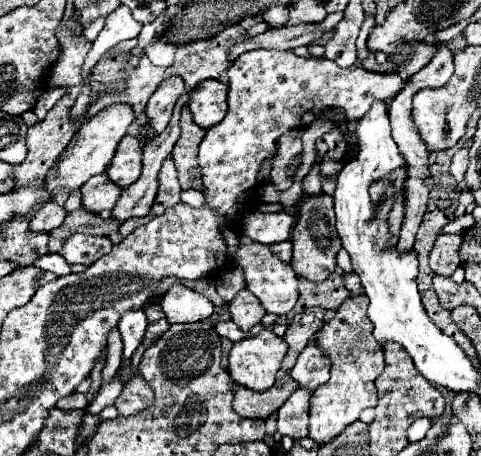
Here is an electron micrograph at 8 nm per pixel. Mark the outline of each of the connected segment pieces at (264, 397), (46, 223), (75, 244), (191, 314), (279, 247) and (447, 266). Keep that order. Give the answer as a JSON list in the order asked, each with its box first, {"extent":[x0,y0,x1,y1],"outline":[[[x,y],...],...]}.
[{"extent":[233,371,299,419],"outline":[[[287,371],[277,373],[277,381],[269,391],[257,393],[247,387],[237,387],[233,409],[245,417],[245,419],[267,419],[271,413],[275,413],[297,389],[299,385],[291,379]]]},{"extent":[29,201,65,233],"outline":[[[53,201],[37,211],[37,215],[29,223],[29,229],[35,233],[51,233],[63,223],[63,219],[65,219],[65,209]]]},{"extent":[59,235,111,265],"outline":[[[71,235],[65,245],[59,249],[59,255],[69,263],[81,263],[81,265],[93,265],[99,257],[107,255],[111,251],[111,239],[109,237],[91,237],[91,235]]]},{"extent":[161,283,215,323],"outline":[[[177,283],[161,297],[163,311],[169,323],[195,323],[209,319],[215,313],[215,305],[201,293]]]},{"extent":[271,241,291,263],"outline":[[[283,241],[283,243],[277,243],[277,245],[271,245],[271,251],[275,251],[275,255],[279,255],[279,259],[283,259],[285,263],[291,261],[291,241]]]},{"extent":[429,235,461,277],"outline":[[[439,235],[433,245],[433,253],[429,257],[431,271],[443,277],[453,275],[455,269],[459,267],[459,253],[457,253],[459,247],[461,235]]]}]

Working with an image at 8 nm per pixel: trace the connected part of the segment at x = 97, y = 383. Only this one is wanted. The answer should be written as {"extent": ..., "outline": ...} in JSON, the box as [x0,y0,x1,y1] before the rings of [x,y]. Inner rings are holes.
{"extent":[86,361,105,404],"outline":[[[101,361],[101,363],[97,363],[94,366],[94,369],[90,373],[90,378],[92,380],[91,387],[86,394],[86,398],[88,401],[88,404],[90,404],[94,398],[95,393],[99,390],[101,386],[101,371],[103,367],[105,366],[105,361]]]}

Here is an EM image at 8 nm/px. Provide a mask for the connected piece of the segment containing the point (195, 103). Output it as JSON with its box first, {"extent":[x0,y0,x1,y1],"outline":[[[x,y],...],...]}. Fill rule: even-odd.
{"extent":[189,79,227,129],"outline":[[[207,79],[199,83],[191,93],[189,109],[193,113],[193,121],[209,129],[217,125],[227,113],[227,85],[217,79]]]}

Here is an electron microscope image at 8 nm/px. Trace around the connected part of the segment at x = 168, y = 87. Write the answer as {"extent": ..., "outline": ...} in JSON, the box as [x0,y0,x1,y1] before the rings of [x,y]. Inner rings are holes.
{"extent":[147,77,185,137],"outline":[[[171,77],[167,79],[165,83],[161,83],[161,87],[151,95],[149,103],[147,103],[147,135],[149,137],[155,137],[159,135],[169,119],[171,119],[171,113],[173,113],[173,107],[179,99],[179,95],[185,93],[185,83],[181,77]]]}

